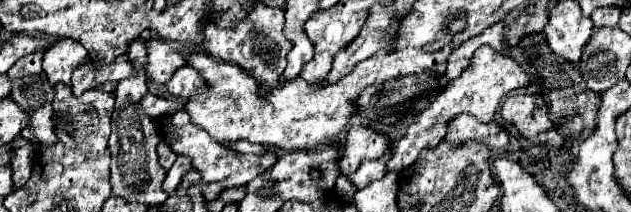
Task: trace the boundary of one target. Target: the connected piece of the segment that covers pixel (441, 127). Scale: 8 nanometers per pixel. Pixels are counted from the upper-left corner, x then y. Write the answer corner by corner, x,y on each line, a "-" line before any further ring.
482,45
472,57
472,65
466,71
462,71
460,77
452,79
448,87
432,101
432,105
414,117
414,123
408,127
406,135
398,143
394,143
394,157
388,161
388,171
408,169
418,159
422,149
436,147
448,131
448,121
452,121
460,113
470,113
478,117
482,123
490,123
506,93
528,85
532,85
532,77
520,67
520,63
496,53
488,45

